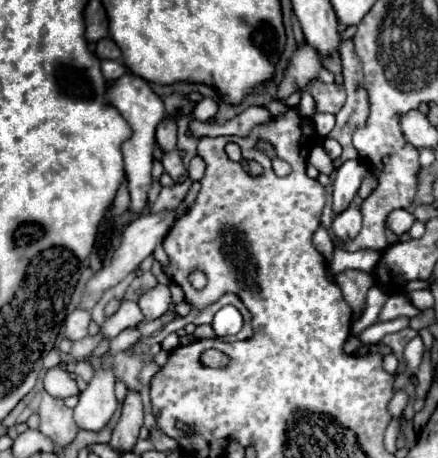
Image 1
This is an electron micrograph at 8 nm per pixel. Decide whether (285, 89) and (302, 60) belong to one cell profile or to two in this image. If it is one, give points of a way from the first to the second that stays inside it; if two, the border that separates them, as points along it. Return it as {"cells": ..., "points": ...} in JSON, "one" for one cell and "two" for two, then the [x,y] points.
{"cells":"one","points":[[286,86]]}

